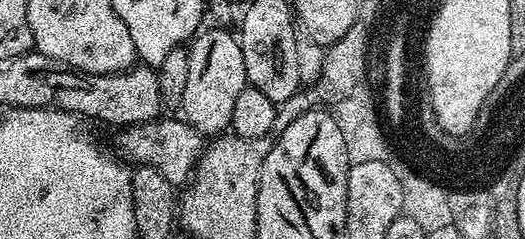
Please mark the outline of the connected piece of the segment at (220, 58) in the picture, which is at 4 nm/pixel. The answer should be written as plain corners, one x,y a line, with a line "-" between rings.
214,25
211,31
203,30
195,34
188,47
188,85
184,85
184,97
180,115
190,126
195,127
203,137
217,137
229,128
232,121
232,109
236,106
236,97
248,86
244,69
244,53
241,42
229,35
229,30

